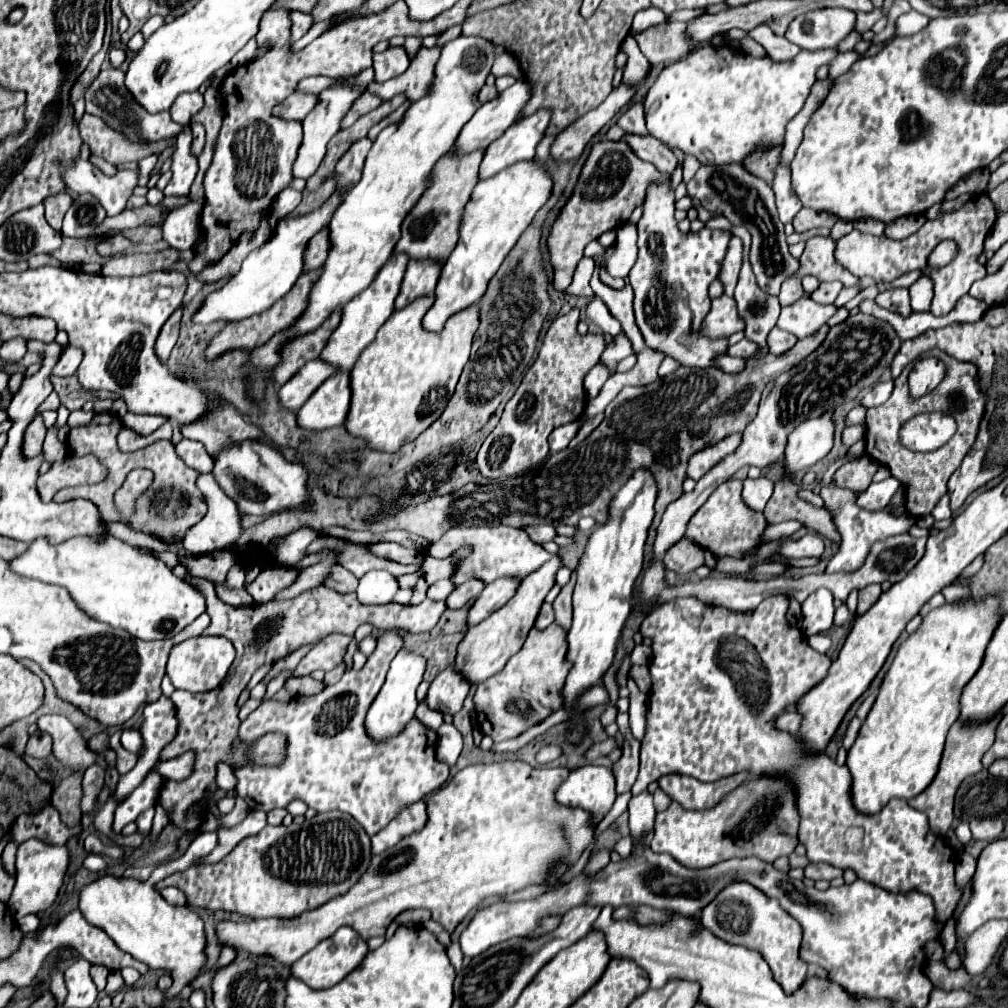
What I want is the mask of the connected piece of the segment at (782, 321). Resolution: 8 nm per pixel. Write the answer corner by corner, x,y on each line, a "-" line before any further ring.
802,298
796,304
782,308
782,314
778,318
778,328
792,332
798,340
812,336
818,332
820,326
824,326
832,316
836,308
814,304
810,298

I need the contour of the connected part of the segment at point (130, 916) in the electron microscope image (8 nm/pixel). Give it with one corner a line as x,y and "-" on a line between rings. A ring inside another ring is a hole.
202,832
180,858
156,866
146,882
102,876
96,882
84,886
80,894
80,912
90,924
102,928
116,942
120,950
130,952
150,970
166,970
170,974
174,984
166,990
165,999
180,994
182,988
186,988
192,980
200,976
200,970
206,964
206,952
204,952
206,934
204,934
204,922
196,912
192,912
186,906
168,904
154,890
154,884
174,872
194,866
196,860
208,856
216,848
216,844
218,844
216,832

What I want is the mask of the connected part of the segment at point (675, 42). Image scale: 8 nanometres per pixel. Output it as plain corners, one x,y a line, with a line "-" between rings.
676,18
668,24
660,24
638,34
638,46
642,54
652,64
668,64
684,58
692,50
690,38
686,36
686,26
688,24
684,22
684,18

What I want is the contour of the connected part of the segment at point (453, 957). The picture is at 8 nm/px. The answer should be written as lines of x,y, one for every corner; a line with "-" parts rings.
452,942
452,944
447,947
447,954
456,972
460,972
463,968
463,954
459,943

